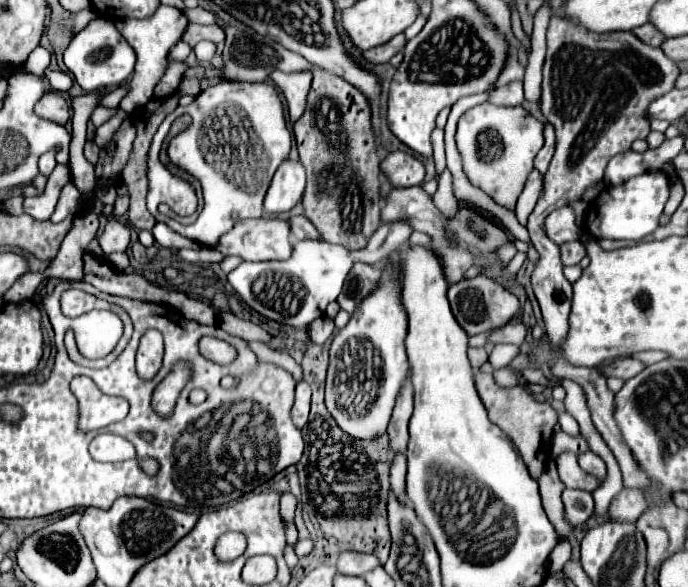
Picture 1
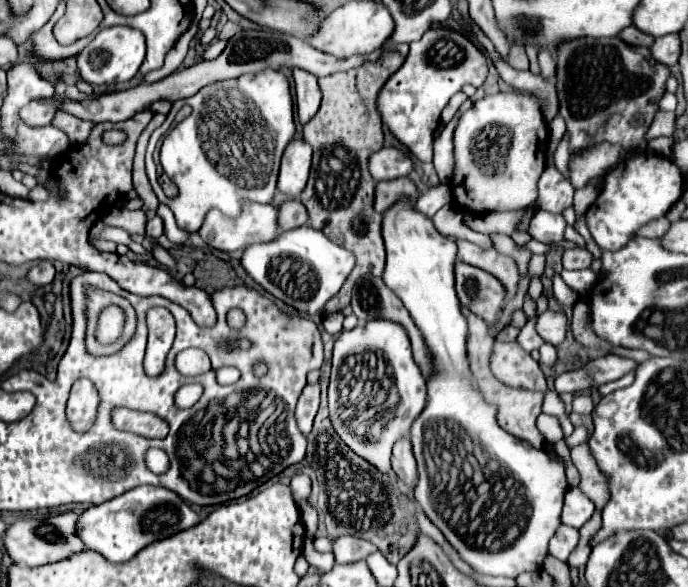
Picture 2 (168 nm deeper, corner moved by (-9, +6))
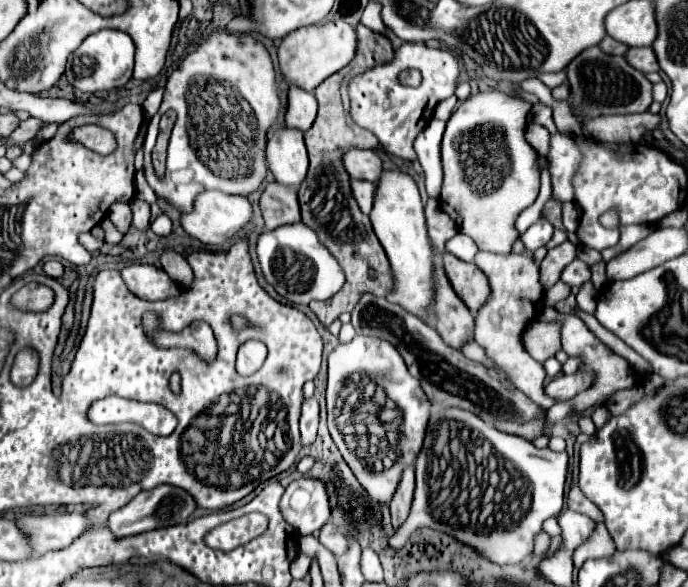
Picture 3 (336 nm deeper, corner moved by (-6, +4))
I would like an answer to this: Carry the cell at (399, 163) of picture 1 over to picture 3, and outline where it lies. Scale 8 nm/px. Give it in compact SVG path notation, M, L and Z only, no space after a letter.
M351 149L347 155L343 155L343 167L347 167L347 173L353 179L377 181L381 175L381 159L375 151Z

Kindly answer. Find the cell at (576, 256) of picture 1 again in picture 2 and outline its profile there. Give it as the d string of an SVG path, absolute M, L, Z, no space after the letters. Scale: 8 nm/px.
M582 247L566 249L562 255L564 269L584 269L584 267L590 267L590 261L592 261L590 251L582 249Z

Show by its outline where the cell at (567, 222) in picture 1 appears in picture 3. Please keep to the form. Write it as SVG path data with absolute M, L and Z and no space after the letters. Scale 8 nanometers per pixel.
M537 221L535 225L531 225L523 235L521 235L521 241L525 245L527 251L535 251L543 245L547 245L547 241L551 239L553 235L553 225L549 221Z

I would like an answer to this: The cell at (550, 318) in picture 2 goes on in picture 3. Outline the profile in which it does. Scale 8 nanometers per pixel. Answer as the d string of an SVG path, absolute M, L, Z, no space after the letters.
M545 307L543 313L541 313L541 319L545 321L551 321L551 319L561 319L563 327L561 327L561 343L563 343L563 351L569 355L569 357L577 357L581 363L579 363L579 371L595 371L595 383L591 383L591 387L587 391L583 391L583 395L575 395L575 399L567 399L567 401L561 401L561 403L555 403L553 407L547 409L547 421L549 423L559 423L563 421L569 413L585 413L593 407L601 407L609 401L609 397L621 389L631 389L639 383L639 371L633 369L629 365L627 359L623 359L621 355L617 355L615 351L611 351L607 345L603 347L603 343L587 329L587 325L583 323L581 317L577 315L563 315L559 311L555 311L553 307Z

